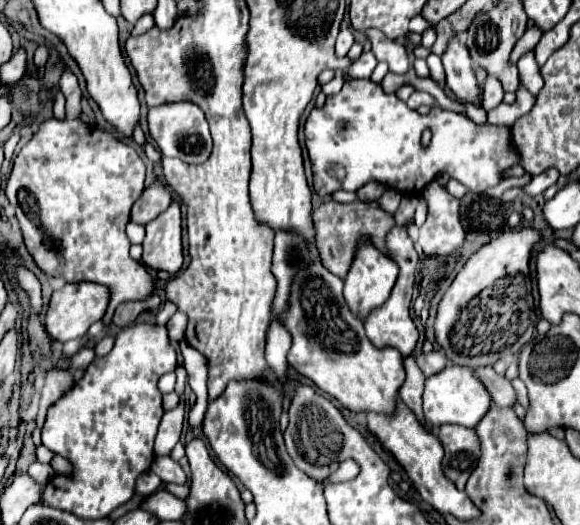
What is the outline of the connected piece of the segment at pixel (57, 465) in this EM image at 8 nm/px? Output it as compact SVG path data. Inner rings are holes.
M54 456L50 466L54 468L54 472L58 472L62 476L70 476L72 474L72 464L66 458L62 458L62 456Z

